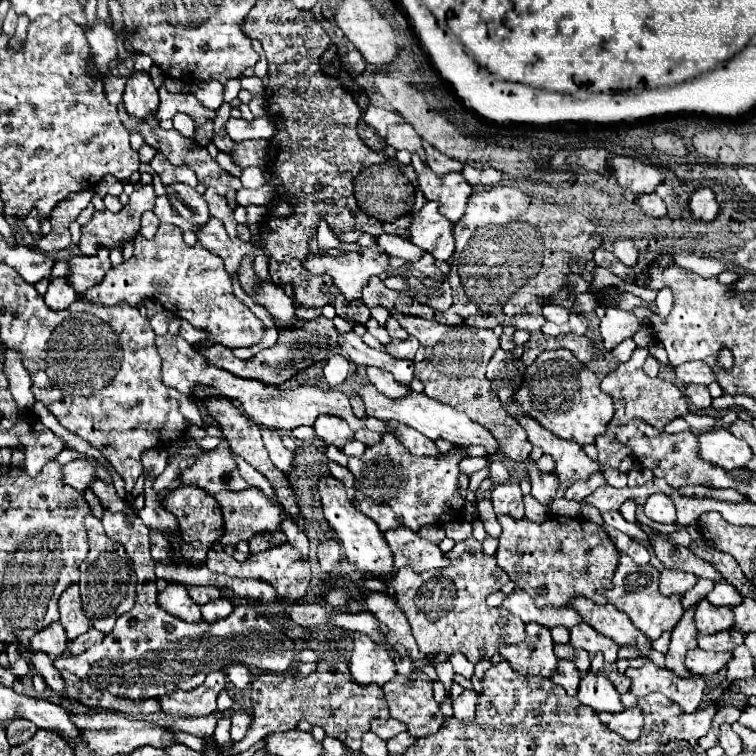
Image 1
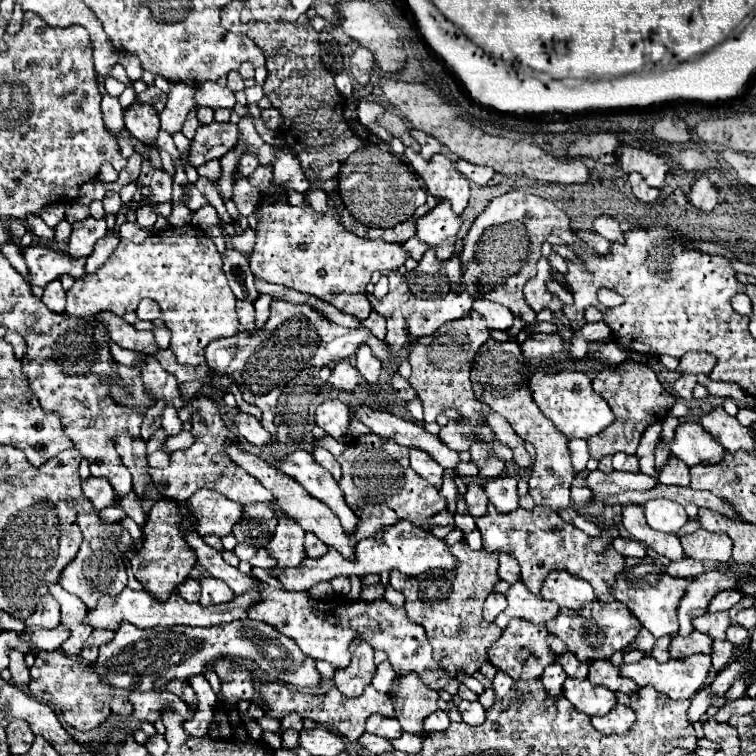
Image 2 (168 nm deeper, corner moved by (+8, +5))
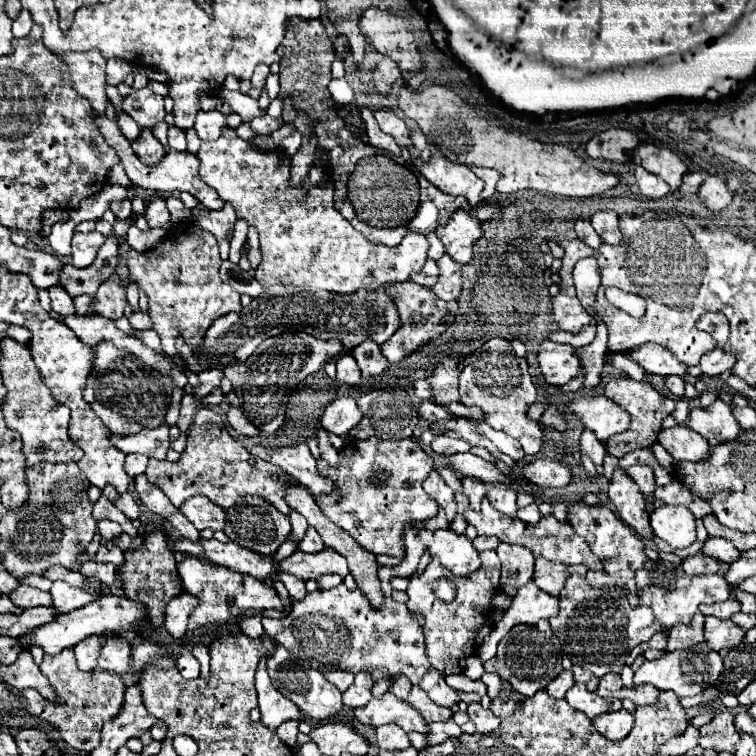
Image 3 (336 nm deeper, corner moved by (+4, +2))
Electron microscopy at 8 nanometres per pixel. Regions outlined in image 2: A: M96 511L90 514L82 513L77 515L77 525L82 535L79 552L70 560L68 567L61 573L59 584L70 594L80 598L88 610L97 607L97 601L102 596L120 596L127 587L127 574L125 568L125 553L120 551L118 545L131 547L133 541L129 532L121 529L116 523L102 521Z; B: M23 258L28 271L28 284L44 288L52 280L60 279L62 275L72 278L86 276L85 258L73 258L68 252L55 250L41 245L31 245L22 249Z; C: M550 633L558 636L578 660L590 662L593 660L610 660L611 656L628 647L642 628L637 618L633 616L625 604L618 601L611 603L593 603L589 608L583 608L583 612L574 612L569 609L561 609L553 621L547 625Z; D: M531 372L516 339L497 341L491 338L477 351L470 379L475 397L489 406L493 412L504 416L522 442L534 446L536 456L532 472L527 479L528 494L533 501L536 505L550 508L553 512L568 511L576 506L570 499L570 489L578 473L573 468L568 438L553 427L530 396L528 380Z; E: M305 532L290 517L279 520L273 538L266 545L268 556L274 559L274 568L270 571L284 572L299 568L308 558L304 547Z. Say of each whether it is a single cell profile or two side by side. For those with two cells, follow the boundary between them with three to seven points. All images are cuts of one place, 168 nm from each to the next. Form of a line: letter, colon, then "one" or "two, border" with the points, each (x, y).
A: one
B: one
C: one
D: one
E: one

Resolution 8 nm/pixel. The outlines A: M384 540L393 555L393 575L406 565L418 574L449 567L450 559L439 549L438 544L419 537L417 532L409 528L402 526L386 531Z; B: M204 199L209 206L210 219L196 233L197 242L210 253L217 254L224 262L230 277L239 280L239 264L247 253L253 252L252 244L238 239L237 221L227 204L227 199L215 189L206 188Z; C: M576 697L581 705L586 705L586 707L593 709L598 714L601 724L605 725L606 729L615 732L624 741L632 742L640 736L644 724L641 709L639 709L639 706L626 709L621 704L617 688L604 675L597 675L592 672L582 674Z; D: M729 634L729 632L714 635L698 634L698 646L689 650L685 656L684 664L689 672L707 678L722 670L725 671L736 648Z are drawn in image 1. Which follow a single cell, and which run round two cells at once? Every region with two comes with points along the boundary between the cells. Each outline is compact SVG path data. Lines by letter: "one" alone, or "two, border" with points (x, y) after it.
A: one
B: two, border (210, 217), (214, 216), (230, 236), (236, 237)
C: two, border (625, 709), (620, 712), (601, 711), (597, 713)
D: two, border (697, 646), (708, 650), (731, 652)

